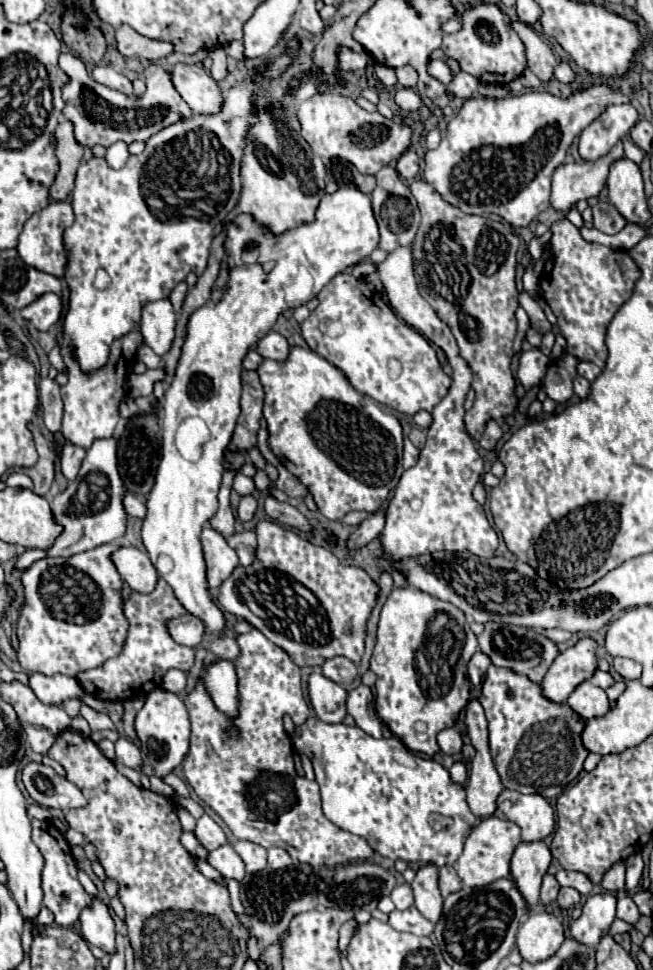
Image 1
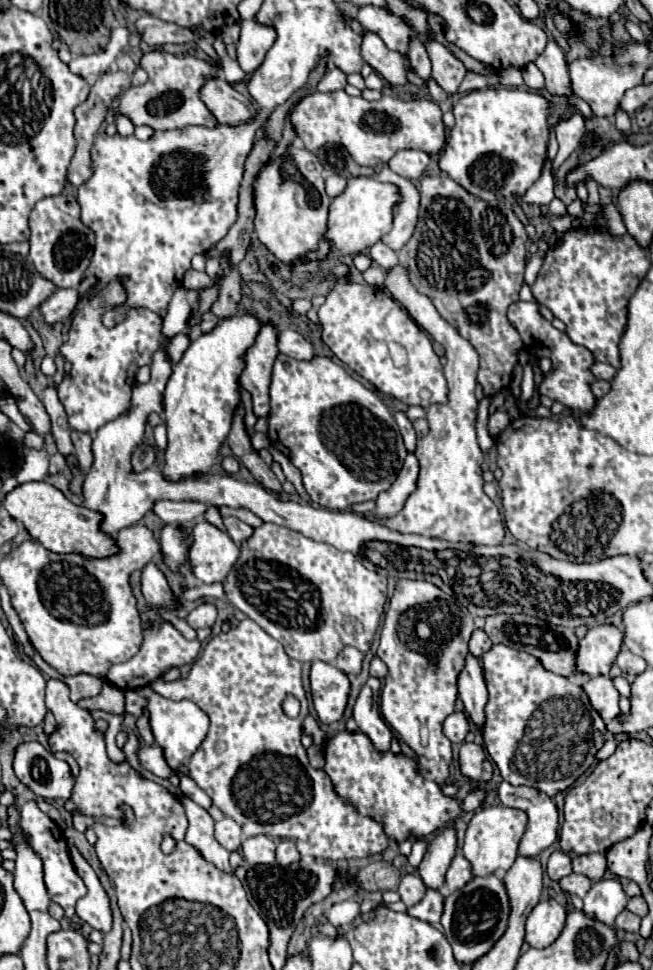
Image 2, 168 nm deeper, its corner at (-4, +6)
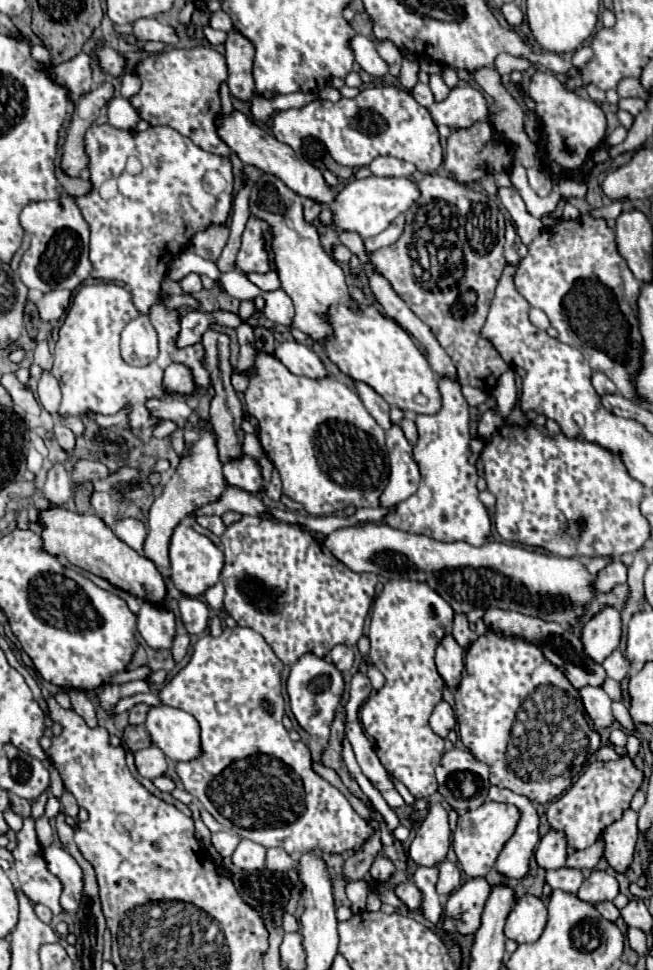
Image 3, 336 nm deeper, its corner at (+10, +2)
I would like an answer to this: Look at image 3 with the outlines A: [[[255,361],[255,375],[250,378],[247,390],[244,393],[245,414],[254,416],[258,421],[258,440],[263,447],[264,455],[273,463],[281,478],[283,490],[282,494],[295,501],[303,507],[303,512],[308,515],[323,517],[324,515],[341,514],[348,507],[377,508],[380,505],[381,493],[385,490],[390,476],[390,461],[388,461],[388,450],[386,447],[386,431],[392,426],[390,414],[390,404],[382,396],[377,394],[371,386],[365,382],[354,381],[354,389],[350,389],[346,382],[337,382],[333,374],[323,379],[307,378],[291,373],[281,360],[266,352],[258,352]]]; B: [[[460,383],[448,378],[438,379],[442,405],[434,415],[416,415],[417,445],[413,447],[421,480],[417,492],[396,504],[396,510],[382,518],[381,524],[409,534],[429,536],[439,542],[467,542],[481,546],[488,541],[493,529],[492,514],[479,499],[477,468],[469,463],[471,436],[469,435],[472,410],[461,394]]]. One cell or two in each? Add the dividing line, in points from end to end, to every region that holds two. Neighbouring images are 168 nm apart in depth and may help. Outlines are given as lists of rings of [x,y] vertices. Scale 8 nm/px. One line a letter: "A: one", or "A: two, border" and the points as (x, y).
A: two, border (354, 389), (353, 391), (360, 399), (366, 411), (386, 430)
B: one

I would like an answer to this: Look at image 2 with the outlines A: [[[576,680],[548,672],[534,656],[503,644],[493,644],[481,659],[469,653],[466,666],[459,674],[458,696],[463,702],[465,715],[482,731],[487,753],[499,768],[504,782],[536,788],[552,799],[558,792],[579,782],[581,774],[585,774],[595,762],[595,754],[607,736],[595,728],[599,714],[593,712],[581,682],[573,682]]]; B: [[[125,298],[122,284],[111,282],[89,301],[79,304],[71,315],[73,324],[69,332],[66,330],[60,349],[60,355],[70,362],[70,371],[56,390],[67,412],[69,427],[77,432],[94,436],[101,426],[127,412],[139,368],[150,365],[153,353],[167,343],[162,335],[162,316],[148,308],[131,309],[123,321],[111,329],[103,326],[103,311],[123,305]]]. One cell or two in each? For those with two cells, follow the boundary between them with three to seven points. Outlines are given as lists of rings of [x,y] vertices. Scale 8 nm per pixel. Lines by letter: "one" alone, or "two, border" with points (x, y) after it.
A: two, border (480, 659), (487, 691), (487, 701), (483, 709), (486, 719), (483, 722), (482, 730)
B: one

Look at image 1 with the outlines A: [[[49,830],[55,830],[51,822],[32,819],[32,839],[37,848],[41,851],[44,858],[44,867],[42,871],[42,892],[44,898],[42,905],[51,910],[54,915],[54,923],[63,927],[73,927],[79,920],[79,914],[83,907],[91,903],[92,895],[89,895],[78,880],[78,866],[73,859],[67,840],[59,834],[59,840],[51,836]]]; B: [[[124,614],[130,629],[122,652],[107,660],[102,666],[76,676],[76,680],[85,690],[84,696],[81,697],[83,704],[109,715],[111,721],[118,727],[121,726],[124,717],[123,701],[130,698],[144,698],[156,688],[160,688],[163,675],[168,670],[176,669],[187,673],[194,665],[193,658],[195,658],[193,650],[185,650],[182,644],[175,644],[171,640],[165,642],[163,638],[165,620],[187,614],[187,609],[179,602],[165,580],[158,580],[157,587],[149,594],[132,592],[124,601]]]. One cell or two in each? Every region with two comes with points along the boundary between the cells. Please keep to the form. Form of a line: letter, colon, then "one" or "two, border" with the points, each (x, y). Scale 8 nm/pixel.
A: one
B: two, border (85, 693), (88, 692), (104, 700), (122, 701)

